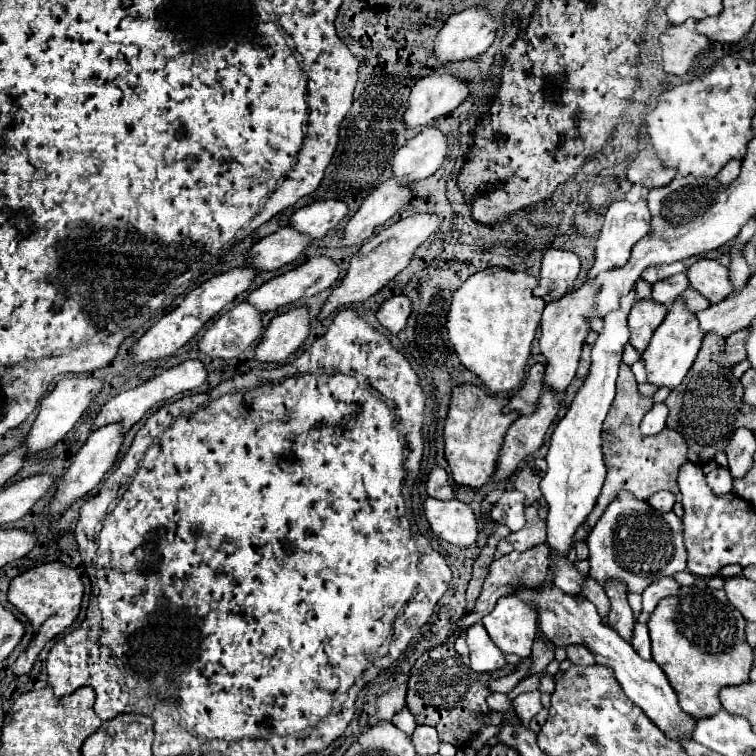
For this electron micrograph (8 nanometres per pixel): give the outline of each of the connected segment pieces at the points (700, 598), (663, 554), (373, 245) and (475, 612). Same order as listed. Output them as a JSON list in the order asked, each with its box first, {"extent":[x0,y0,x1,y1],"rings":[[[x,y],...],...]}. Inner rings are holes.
[{"extent":[647,586,753,718],"rings":[[[683,586],[677,596],[661,600],[647,628],[653,644],[653,660],[661,666],[679,696],[679,706],[693,718],[709,718],[723,706],[719,692],[725,686],[743,684],[753,668],[753,648],[745,640],[747,620],[727,600],[725,590]]]},{"extent":[587,492,687,594],"rings":[[[619,492],[615,500],[605,508],[603,516],[587,536],[589,546],[589,576],[605,586],[611,580],[621,580],[627,586],[627,592],[641,594],[649,584],[661,580],[665,576],[675,576],[677,572],[685,570],[687,566],[687,552],[683,546],[683,526],[675,512],[659,512],[643,500],[631,496],[631,492]]]},{"extent":[319,214,441,318],"rings":[[[415,214],[409,218],[401,218],[399,222],[383,228],[379,234],[375,234],[371,240],[367,240],[361,250],[351,258],[349,270],[345,274],[345,278],[341,280],[341,284],[329,294],[325,306],[321,308],[319,318],[327,318],[331,312],[349,306],[353,302],[363,302],[369,296],[373,296],[375,292],[379,292],[389,280],[393,280],[401,270],[407,268],[407,264],[411,262],[415,250],[433,234],[437,232],[441,224],[441,218],[437,214]]]},{"extent":[453,544,549,634],"rings":[[[537,544],[525,552],[511,552],[499,560],[495,560],[489,568],[489,576],[483,584],[483,592],[481,596],[477,598],[473,610],[469,614],[465,614],[455,626],[453,626],[453,634],[459,634],[461,630],[481,622],[481,618],[485,614],[489,614],[493,608],[495,608],[495,602],[501,598],[501,596],[507,596],[507,594],[513,594],[517,586],[525,586],[525,588],[533,588],[537,584],[543,584],[543,580],[547,580],[547,556],[549,556],[549,548],[547,544]]]}]

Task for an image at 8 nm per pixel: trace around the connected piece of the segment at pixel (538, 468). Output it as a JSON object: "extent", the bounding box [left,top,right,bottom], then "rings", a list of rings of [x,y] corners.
{"extent":[515,458,547,506],"rings":[[[543,458],[529,460],[521,466],[517,480],[515,480],[515,488],[525,494],[525,506],[531,506],[535,502],[543,502],[539,482],[543,480],[545,472],[547,472],[547,464],[545,464]]]}

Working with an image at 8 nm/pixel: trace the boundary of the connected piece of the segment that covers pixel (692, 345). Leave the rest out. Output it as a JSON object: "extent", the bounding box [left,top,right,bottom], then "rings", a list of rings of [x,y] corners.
{"extent":[643,298,703,388],"rings":[[[677,298],[671,308],[667,318],[661,322],[661,326],[655,330],[647,350],[643,352],[643,360],[645,360],[645,368],[647,368],[647,380],[655,386],[667,386],[667,388],[677,388],[681,384],[681,380],[685,378],[685,374],[689,372],[689,368],[693,366],[701,342],[703,342],[703,330],[699,328],[699,320],[695,312],[687,310],[687,300],[685,298]]]}

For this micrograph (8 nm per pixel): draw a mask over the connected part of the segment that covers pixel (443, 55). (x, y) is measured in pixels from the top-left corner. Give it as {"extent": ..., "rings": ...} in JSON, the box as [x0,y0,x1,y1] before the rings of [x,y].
{"extent":[435,6,497,64],"rings":[[[469,6],[467,10],[451,16],[435,40],[439,64],[483,54],[493,44],[495,32],[497,22],[485,6]]]}

